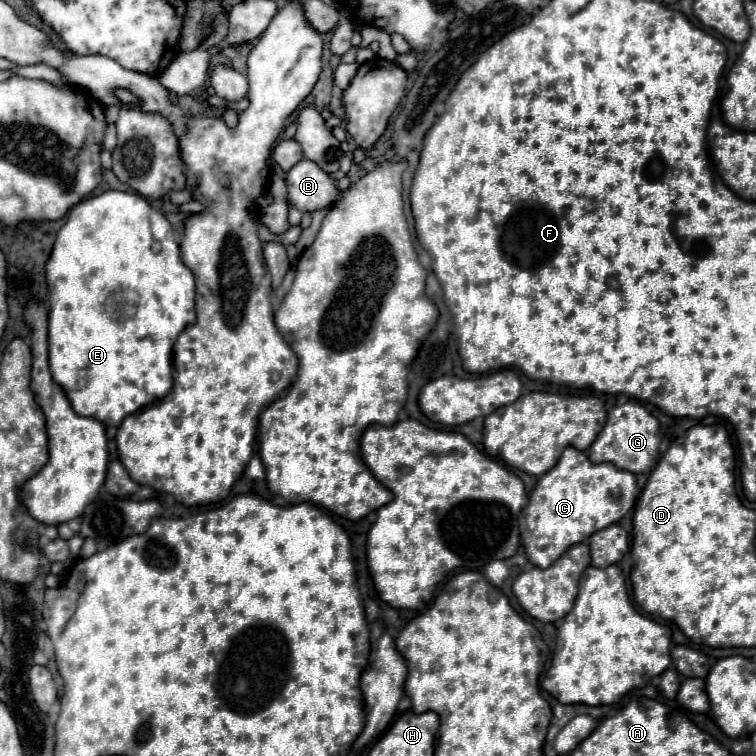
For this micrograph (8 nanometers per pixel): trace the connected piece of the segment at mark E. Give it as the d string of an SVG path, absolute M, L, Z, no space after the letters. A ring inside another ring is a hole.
M108 190L98 196L90 196L76 204L66 224L58 230L54 248L50 252L50 258L46 262L46 284L48 284L48 344L50 344L50 372L52 380L62 386L66 392L72 408L80 416L96 418L104 426L118 426L128 414L164 398L172 390L172 346L178 338L178 334L188 326L194 324L196 312L194 312L194 276L184 266L180 258L180 248L174 238L174 230L170 222L136 192L118 192Z

